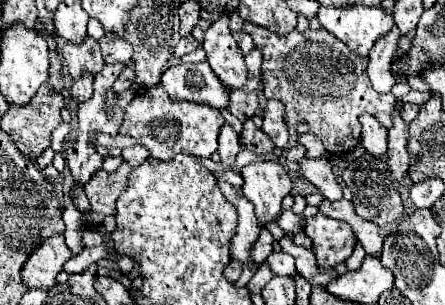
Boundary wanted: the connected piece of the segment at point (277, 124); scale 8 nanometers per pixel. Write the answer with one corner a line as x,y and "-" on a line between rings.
267,100
267,106
263,110
263,126
261,130
265,134
271,136
273,144
279,148
285,148
289,142
289,134
287,134
287,124
285,124
285,106
281,104
281,100

